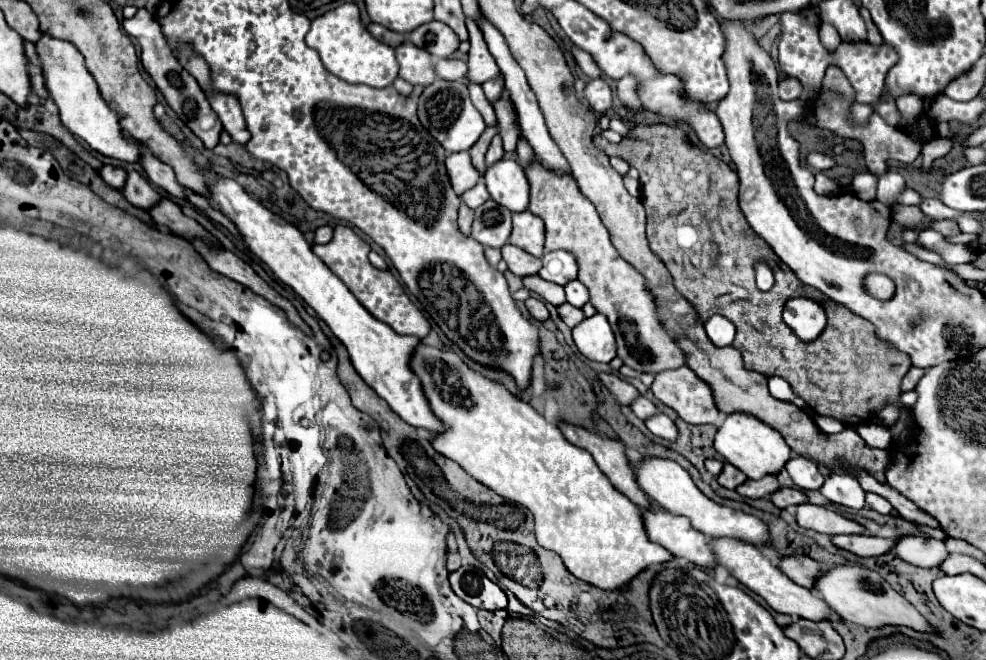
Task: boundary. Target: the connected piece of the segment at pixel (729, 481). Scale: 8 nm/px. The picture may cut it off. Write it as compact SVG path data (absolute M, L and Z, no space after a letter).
M726 463L724 469L722 469L722 473L718 475L718 483L722 487L726 487L726 489L736 489L744 481L746 481L746 475L742 471L738 471L736 467L732 467L730 463Z

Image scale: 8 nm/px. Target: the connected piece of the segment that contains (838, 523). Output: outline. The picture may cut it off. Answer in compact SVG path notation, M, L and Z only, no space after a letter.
M798 505L796 507L796 521L800 527L804 529L812 529L818 533L826 533L826 535L860 535L866 533L866 529L862 525L858 525L856 521L844 519L842 515L826 509L826 507L818 507L818 505Z

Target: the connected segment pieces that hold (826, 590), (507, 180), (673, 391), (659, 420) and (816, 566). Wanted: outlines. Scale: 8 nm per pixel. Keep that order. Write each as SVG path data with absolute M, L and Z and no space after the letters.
M846 563L840 567L832 567L820 577L814 585L814 591L820 593L820 597L842 615L844 621L862 625L862 627L872 627L872 629L882 629L886 625L894 627L910 627L918 633L938 633L934 625L928 623L924 615L918 613L918 609L906 601L900 593L896 593L876 571L870 571L864 565L858 563Z
M500 159L488 167L484 183L490 191L490 197L512 213L522 213L528 209L530 185L524 169L512 159Z
M688 367L658 373L650 389L658 401L674 409L686 423L702 425L718 421L720 413L712 403L712 391Z
M656 413L656 415L648 417L644 423L656 437L662 437L662 439L668 439L668 441L676 439L676 425L664 413Z
M792 555L792 557L782 557L778 563L780 571L784 571L794 583L804 585L806 589L812 589L814 577L818 577L824 569L818 561L806 557L806 555Z

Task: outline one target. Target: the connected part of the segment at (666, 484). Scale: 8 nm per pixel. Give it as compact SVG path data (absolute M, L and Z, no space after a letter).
M648 457L644 459L640 465L634 465L636 469L636 479L638 485L644 493L650 495L650 499L654 503L658 503L660 507L664 507L666 511L670 511L672 515L682 515L688 517L692 527L698 529L700 533L708 535L710 539L720 539L720 537L732 537L744 543L750 543L754 547L772 547L772 537L768 527L754 515L736 511L732 507L722 507L718 503L714 503L712 499L708 499L690 479L688 471L684 471L678 463L668 461L668 459L658 459L658 457Z

